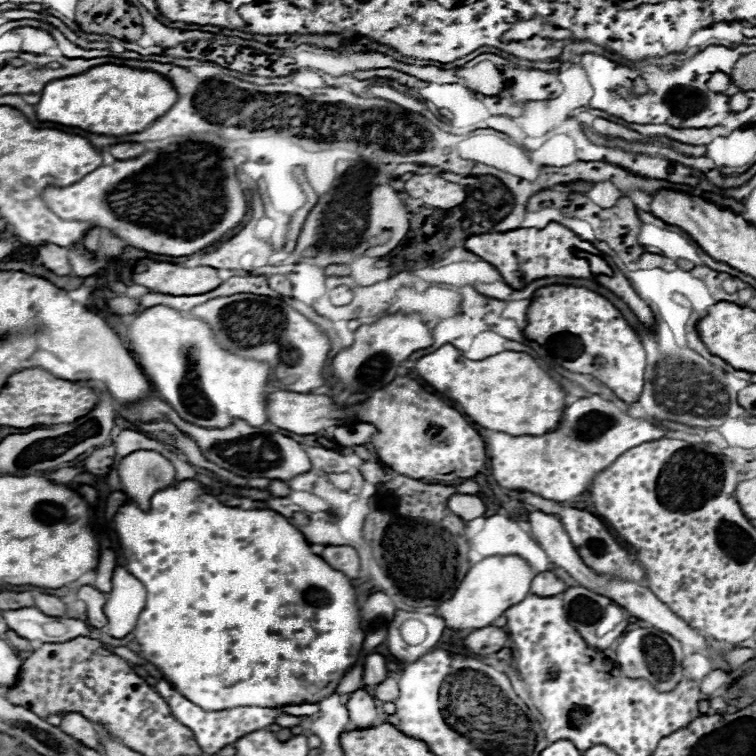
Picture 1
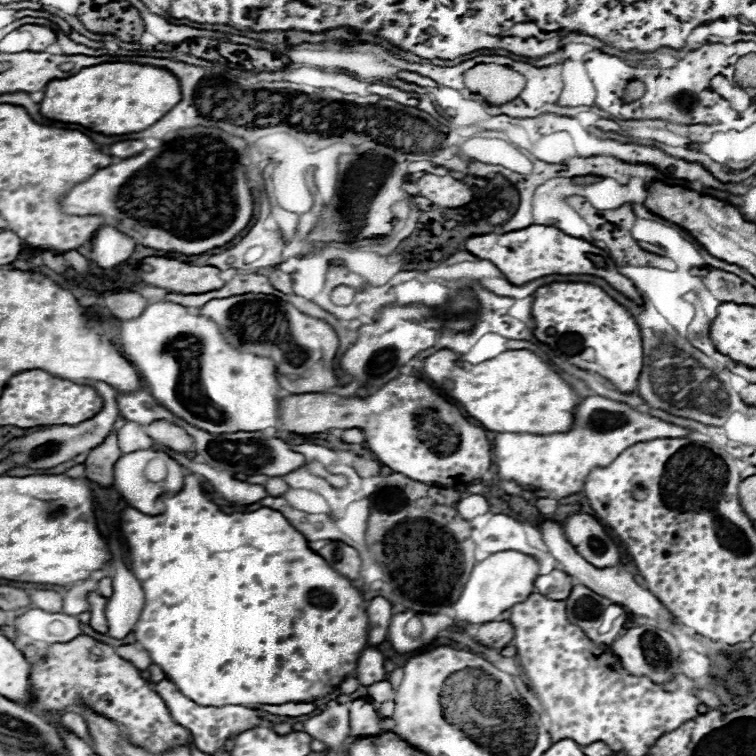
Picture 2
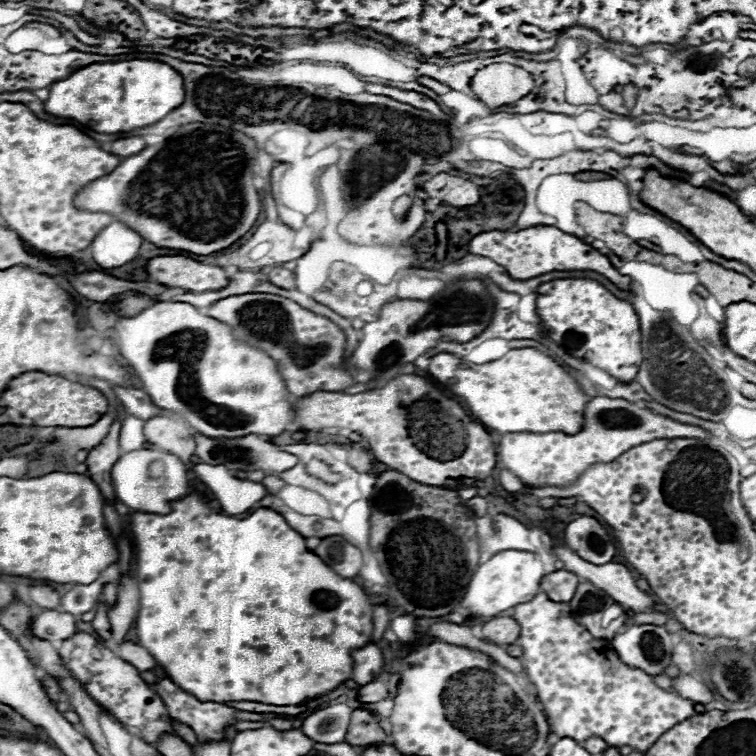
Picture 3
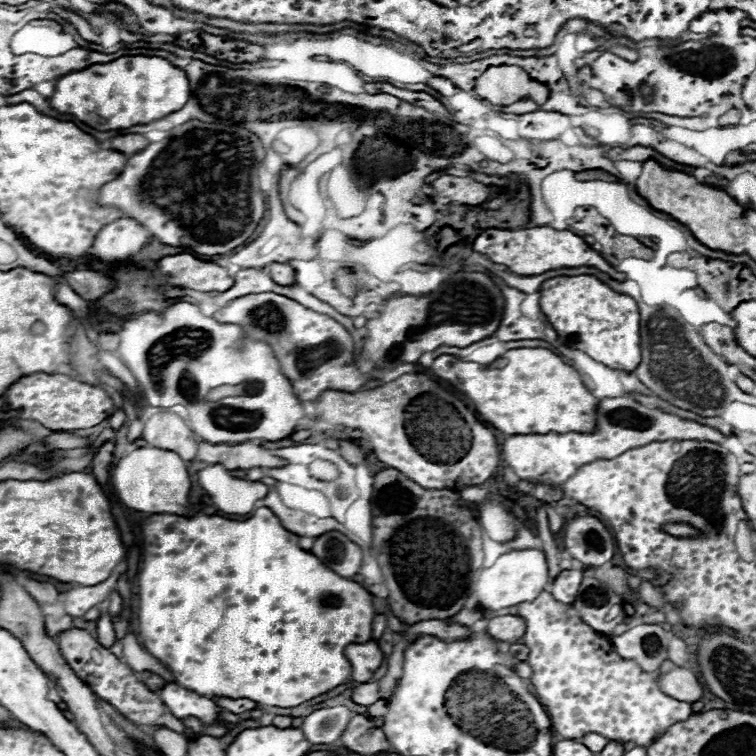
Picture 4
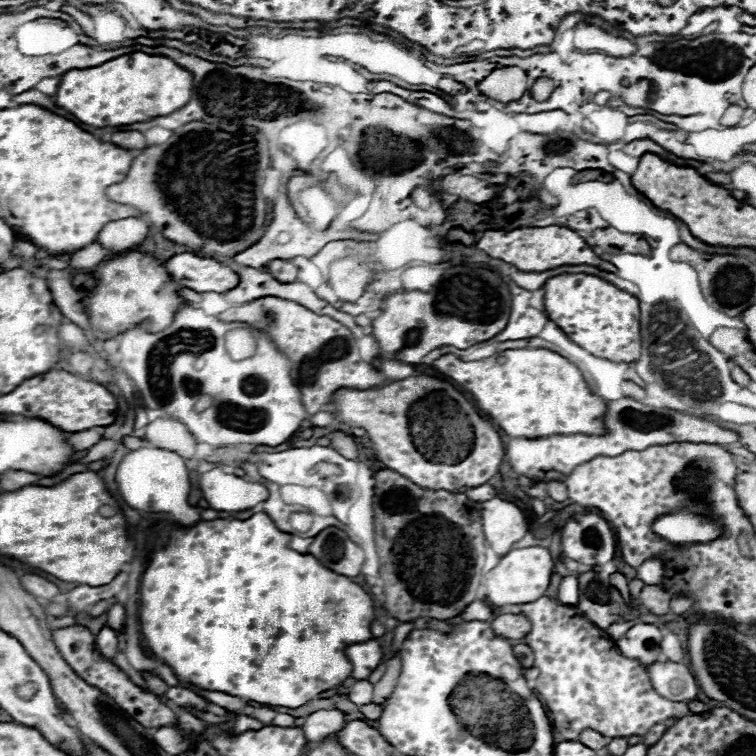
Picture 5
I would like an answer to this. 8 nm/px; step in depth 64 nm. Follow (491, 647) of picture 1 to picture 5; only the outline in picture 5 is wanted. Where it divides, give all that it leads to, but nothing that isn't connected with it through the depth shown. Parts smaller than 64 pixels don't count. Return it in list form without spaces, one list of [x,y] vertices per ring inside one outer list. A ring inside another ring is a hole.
[[[502,614],[496,616],[490,624],[498,636],[504,636],[508,640],[520,640],[530,632],[530,620],[522,614]]]

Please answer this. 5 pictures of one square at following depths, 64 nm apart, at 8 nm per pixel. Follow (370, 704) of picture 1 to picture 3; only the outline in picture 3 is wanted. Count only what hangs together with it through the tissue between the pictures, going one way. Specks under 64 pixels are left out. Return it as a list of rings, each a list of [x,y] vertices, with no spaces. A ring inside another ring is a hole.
[[[354,708],[350,716],[350,726],[346,734],[346,742],[352,746],[368,746],[384,742],[386,734],[378,724],[378,718],[364,708]]]

